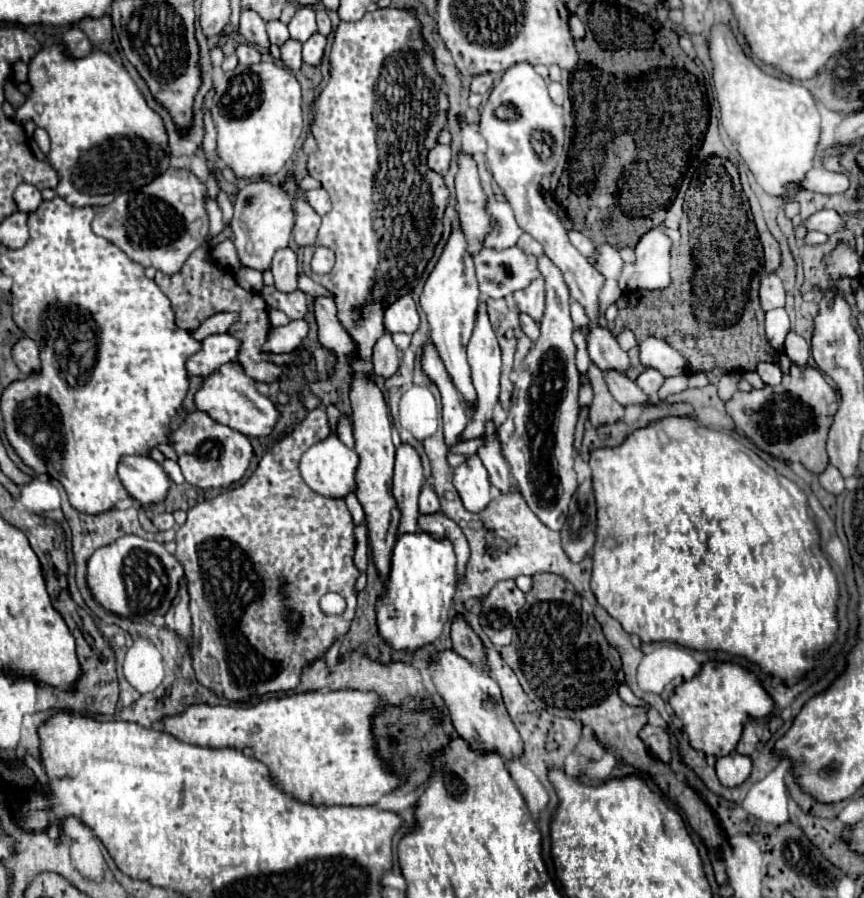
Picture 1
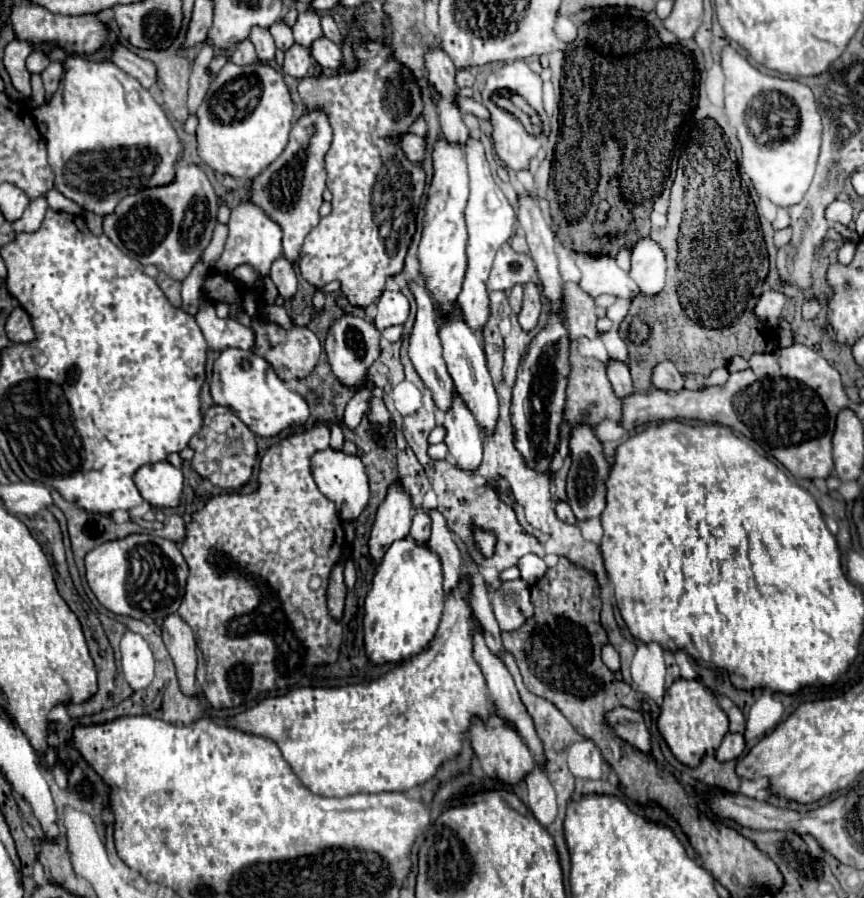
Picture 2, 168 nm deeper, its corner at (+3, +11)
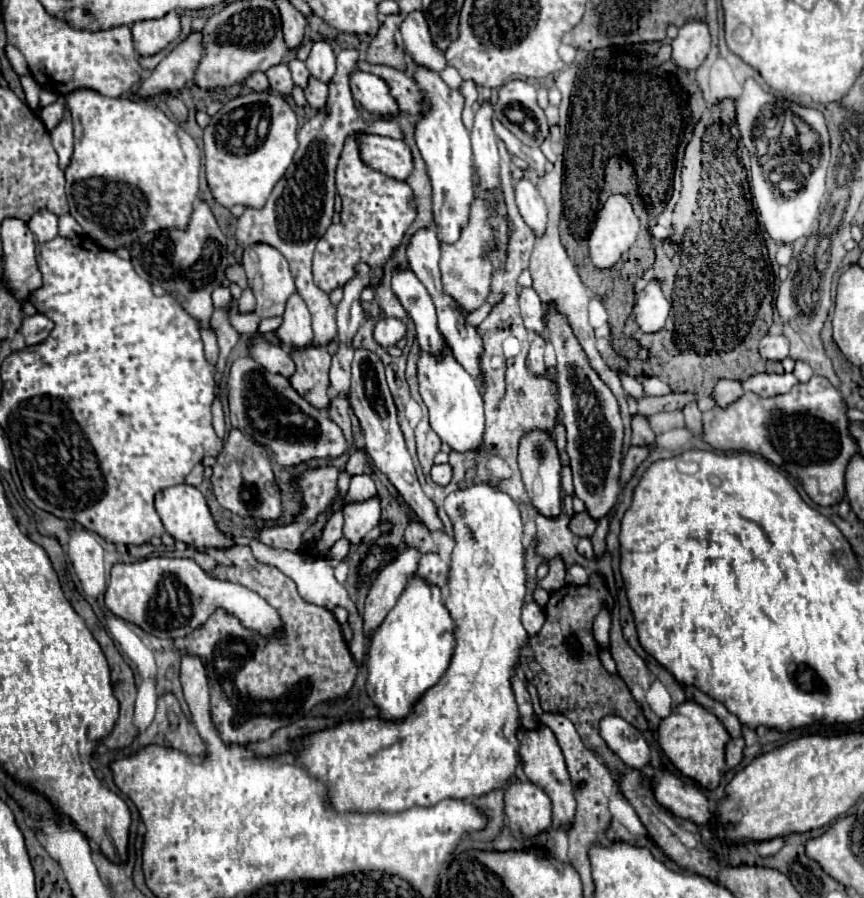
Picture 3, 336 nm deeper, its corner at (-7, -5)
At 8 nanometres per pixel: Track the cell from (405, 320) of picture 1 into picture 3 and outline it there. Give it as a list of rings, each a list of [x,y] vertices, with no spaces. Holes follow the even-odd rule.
[[[381,318],[375,326],[375,340],[381,346],[395,346],[407,334],[407,326],[399,318]]]

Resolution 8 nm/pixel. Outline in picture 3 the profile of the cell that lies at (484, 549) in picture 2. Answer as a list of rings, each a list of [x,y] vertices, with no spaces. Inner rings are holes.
[[[475,484],[471,488],[465,490],[455,490],[445,498],[445,512],[453,522],[453,530],[455,530],[455,548],[451,554],[451,572],[449,572],[449,598],[447,598],[447,610],[451,612],[451,616],[455,618],[457,624],[457,646],[451,658],[451,664],[447,668],[447,672],[441,676],[441,680],[431,686],[411,708],[411,712],[401,718],[401,720],[385,720],[385,718],[359,718],[359,720],[349,720],[349,722],[341,722],[333,728],[323,728],[323,730],[315,730],[315,732],[307,732],[303,736],[297,736],[291,740],[293,750],[295,750],[295,760],[309,772],[309,776],[313,776],[315,780],[319,780],[329,794],[329,806],[337,812],[403,812],[411,806],[433,806],[445,798],[459,798],[459,800],[473,800],[479,798],[481,794],[487,794],[493,788],[505,786],[513,776],[517,776],[519,770],[519,756],[517,756],[517,728],[519,728],[519,710],[513,698],[513,690],[509,684],[511,674],[515,672],[517,664],[519,664],[519,646],[523,640],[527,640],[525,628],[521,624],[521,608],[523,608],[523,598],[525,598],[525,558],[523,558],[523,518],[519,512],[519,506],[505,494],[499,492],[495,486],[491,484]]]

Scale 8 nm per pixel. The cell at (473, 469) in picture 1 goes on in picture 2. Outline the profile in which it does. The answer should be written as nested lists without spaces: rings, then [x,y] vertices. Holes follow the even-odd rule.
[[[457,392],[451,396],[451,406],[449,412],[445,412],[443,428],[447,432],[445,444],[449,454],[455,456],[457,466],[463,470],[475,470],[483,456],[483,434],[475,416],[469,412],[469,408],[465,408],[465,402],[461,396],[457,396]]]

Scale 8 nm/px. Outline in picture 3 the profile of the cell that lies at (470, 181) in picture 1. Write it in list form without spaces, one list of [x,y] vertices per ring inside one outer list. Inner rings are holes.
[[[419,10],[411,12],[403,20],[401,42],[405,46],[405,52],[415,60],[415,64],[433,72],[441,72],[447,68],[445,54],[435,46],[425,16]]]

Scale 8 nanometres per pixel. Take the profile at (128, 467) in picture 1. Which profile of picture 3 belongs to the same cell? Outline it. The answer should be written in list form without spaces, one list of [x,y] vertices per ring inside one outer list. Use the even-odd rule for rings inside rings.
[[[177,484],[177,486],[171,486],[171,488],[161,490],[155,496],[155,508],[157,508],[157,514],[159,514],[165,530],[175,540],[185,542],[187,546],[195,546],[197,550],[203,550],[203,548],[225,548],[225,546],[231,546],[233,544],[231,538],[223,536],[217,530],[217,524],[215,524],[209,508],[207,508],[205,496],[195,486]]]

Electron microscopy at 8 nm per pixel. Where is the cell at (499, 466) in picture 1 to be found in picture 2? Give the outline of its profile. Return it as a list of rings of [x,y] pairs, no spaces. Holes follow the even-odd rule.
[[[453,302],[453,312],[447,312],[447,314],[443,314],[435,306],[435,314],[437,314],[437,326],[439,326],[439,340],[441,340],[441,346],[443,346],[443,358],[447,362],[447,370],[449,370],[453,382],[455,382],[455,390],[465,400],[465,404],[469,406],[473,416],[477,418],[481,430],[493,432],[495,422],[497,422],[499,404],[497,404],[497,394],[495,394],[493,382],[491,382],[491,374],[487,370],[481,336],[465,324],[463,312],[461,312],[457,302]]]

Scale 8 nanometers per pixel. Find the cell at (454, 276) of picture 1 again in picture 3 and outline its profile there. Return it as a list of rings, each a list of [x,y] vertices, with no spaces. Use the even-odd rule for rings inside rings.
[[[417,66],[415,80],[427,92],[427,98],[431,102],[431,110],[417,122],[415,140],[433,184],[433,224],[437,228],[439,244],[455,244],[463,228],[469,224],[469,212],[475,198],[471,140],[461,122],[465,98],[459,90],[449,88],[437,72],[427,72],[421,66]]]

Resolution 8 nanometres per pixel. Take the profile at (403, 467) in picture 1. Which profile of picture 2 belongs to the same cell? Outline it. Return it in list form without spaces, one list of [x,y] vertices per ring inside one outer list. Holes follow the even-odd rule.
[[[395,482],[389,488],[389,494],[385,502],[377,510],[377,518],[371,528],[371,538],[369,538],[369,552],[371,558],[379,564],[389,550],[389,546],[395,540],[401,540],[409,536],[411,528],[411,518],[413,518],[413,506],[409,494],[401,488],[399,482]]]

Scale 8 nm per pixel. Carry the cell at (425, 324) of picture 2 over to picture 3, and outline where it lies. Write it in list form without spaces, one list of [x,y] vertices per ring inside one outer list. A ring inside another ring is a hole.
[[[405,270],[405,272],[393,274],[393,292],[397,294],[399,302],[405,306],[405,310],[415,322],[417,342],[421,350],[427,354],[439,356],[445,344],[437,330],[435,306],[425,286],[419,282],[419,278],[411,270]]]

